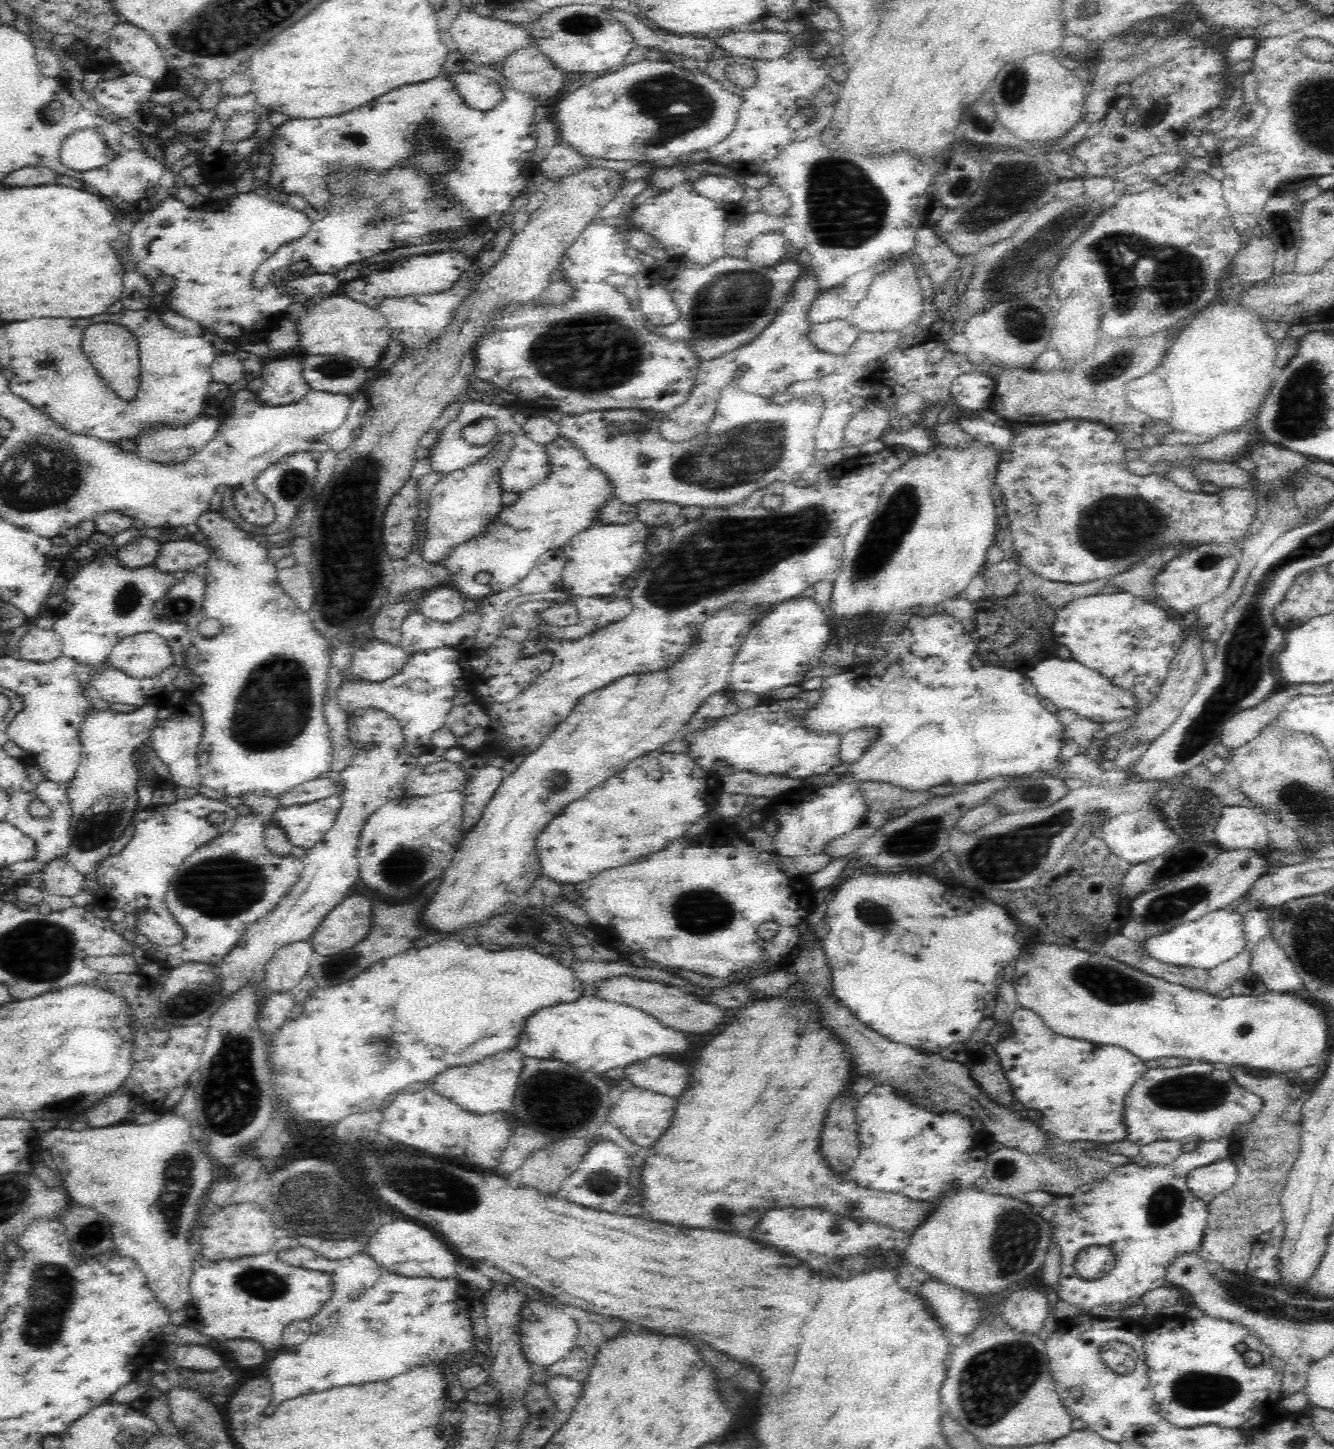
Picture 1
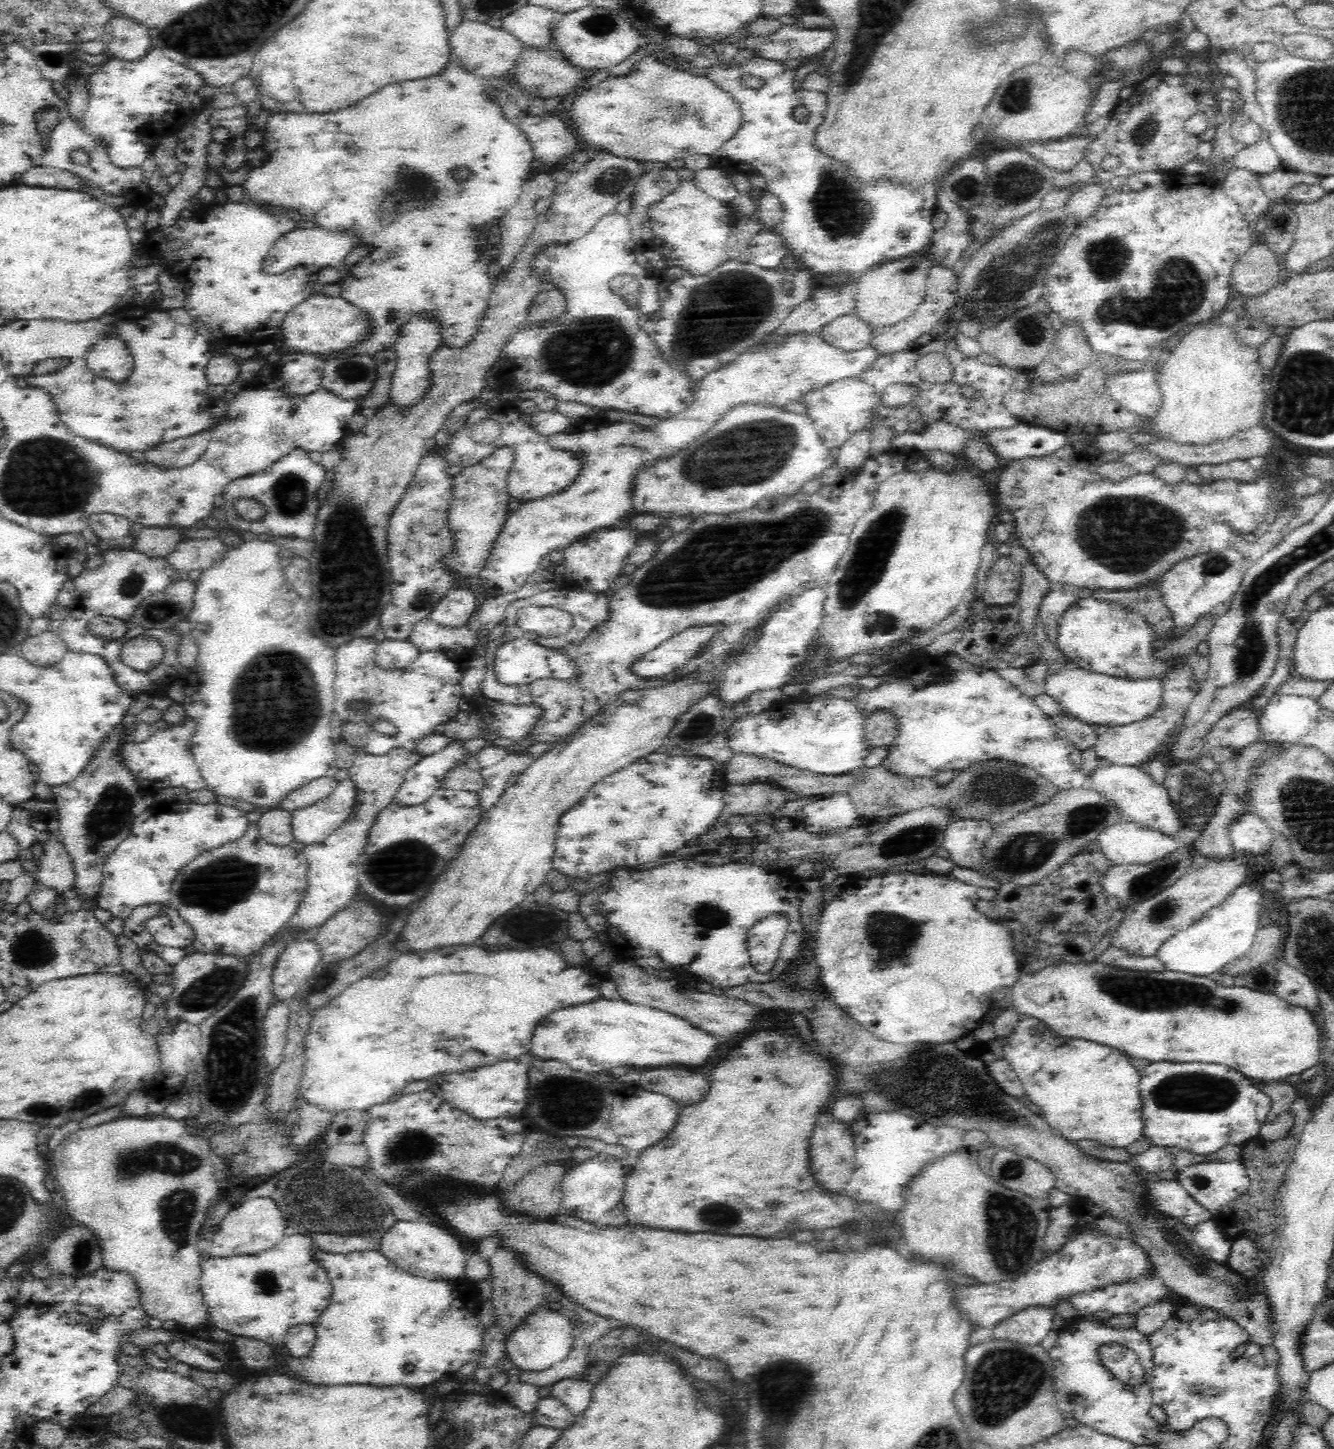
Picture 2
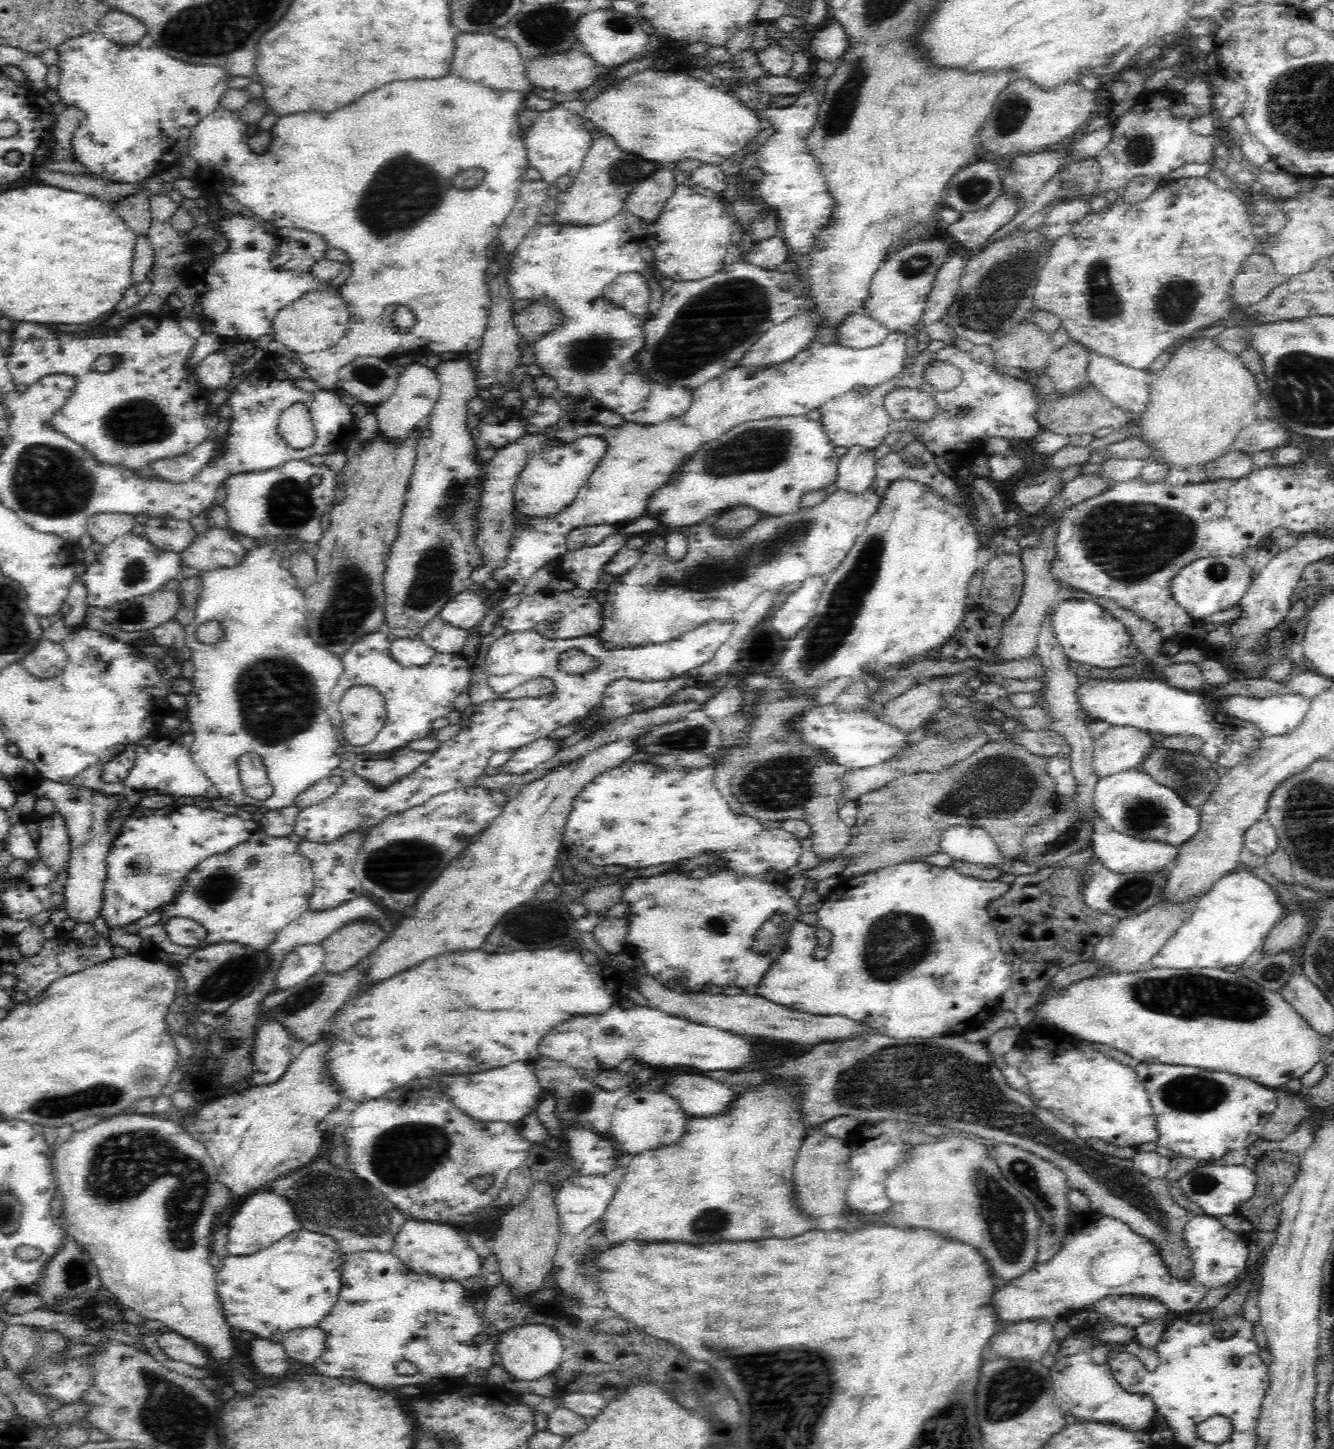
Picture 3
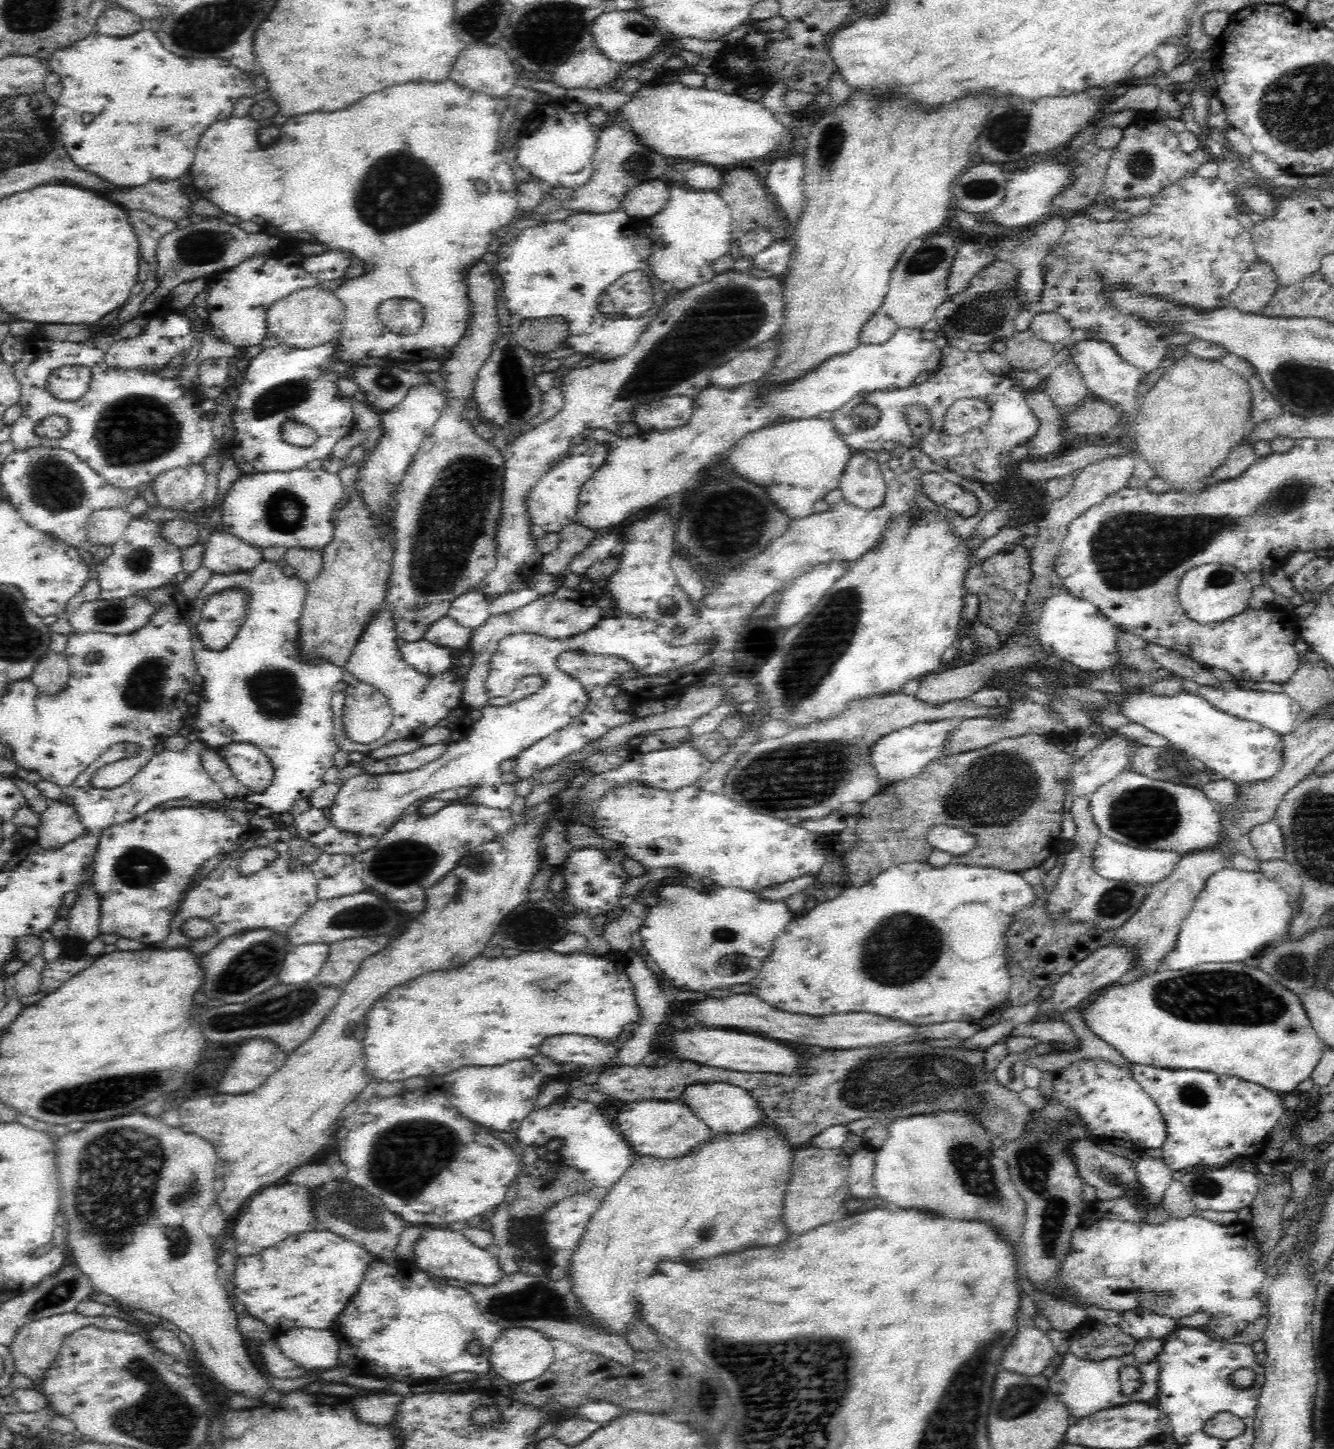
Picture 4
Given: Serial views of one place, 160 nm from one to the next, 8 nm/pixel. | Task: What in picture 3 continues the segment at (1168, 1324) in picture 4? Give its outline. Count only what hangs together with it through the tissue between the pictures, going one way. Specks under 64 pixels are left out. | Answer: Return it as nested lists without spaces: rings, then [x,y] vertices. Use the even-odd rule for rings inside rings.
[[[1146,1294],[1106,1295],[1084,1308],[1088,1313],[1100,1312],[1114,1322],[1132,1328],[1152,1319],[1165,1318],[1168,1309],[1158,1297]]]

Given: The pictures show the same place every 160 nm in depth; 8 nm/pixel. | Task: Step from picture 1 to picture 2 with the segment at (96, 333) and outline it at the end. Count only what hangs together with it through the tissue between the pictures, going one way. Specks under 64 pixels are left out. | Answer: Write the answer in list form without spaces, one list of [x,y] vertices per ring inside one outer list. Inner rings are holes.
[[[108,334],[86,351],[87,366],[98,376],[122,384],[134,372],[134,357],[128,343],[118,334]]]

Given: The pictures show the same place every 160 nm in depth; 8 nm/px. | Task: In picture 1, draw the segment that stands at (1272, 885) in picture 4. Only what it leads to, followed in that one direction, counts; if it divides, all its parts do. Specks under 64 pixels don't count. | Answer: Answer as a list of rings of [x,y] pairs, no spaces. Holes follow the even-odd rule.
[[[1238,903],[1233,907],[1224,907],[1196,920],[1181,922],[1167,931],[1148,935],[1139,945],[1154,960],[1174,966],[1194,967],[1206,972],[1244,951],[1241,912],[1242,908]]]

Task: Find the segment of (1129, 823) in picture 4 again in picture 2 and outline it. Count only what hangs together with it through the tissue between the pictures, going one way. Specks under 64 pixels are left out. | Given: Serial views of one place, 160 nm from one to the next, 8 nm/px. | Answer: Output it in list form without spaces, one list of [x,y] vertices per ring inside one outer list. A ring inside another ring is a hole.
[[[1103,762],[1090,774],[1085,774],[1086,784],[1110,798],[1110,801],[1117,802],[1121,812],[1128,820],[1144,823],[1154,830],[1160,830],[1167,835],[1174,835],[1182,830],[1178,813],[1174,811],[1167,788],[1158,784],[1150,776],[1144,766],[1112,765]]]

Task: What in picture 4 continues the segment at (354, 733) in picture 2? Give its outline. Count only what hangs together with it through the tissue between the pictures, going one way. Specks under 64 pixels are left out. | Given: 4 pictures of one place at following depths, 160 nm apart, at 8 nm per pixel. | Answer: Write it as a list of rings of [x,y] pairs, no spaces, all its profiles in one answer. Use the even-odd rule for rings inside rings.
[[[385,609],[380,614],[374,614],[374,620],[366,626],[358,644],[351,650],[352,654],[348,658],[345,668],[358,680],[370,683],[372,687],[376,687],[382,694],[386,695],[393,710],[393,719],[388,732],[375,742],[368,745],[352,742],[346,736],[343,727],[346,685],[336,686],[331,698],[331,709],[333,710],[335,739],[340,750],[362,752],[362,754],[369,755],[374,748],[380,748],[380,746],[390,742],[418,739],[425,730],[445,719],[450,711],[458,708],[458,704],[461,703],[465,679],[461,672],[464,670],[458,669],[457,662],[454,662],[453,666],[446,672],[435,675],[422,674],[404,662],[399,647],[400,641],[395,633],[395,622],[391,618],[389,610]]]

